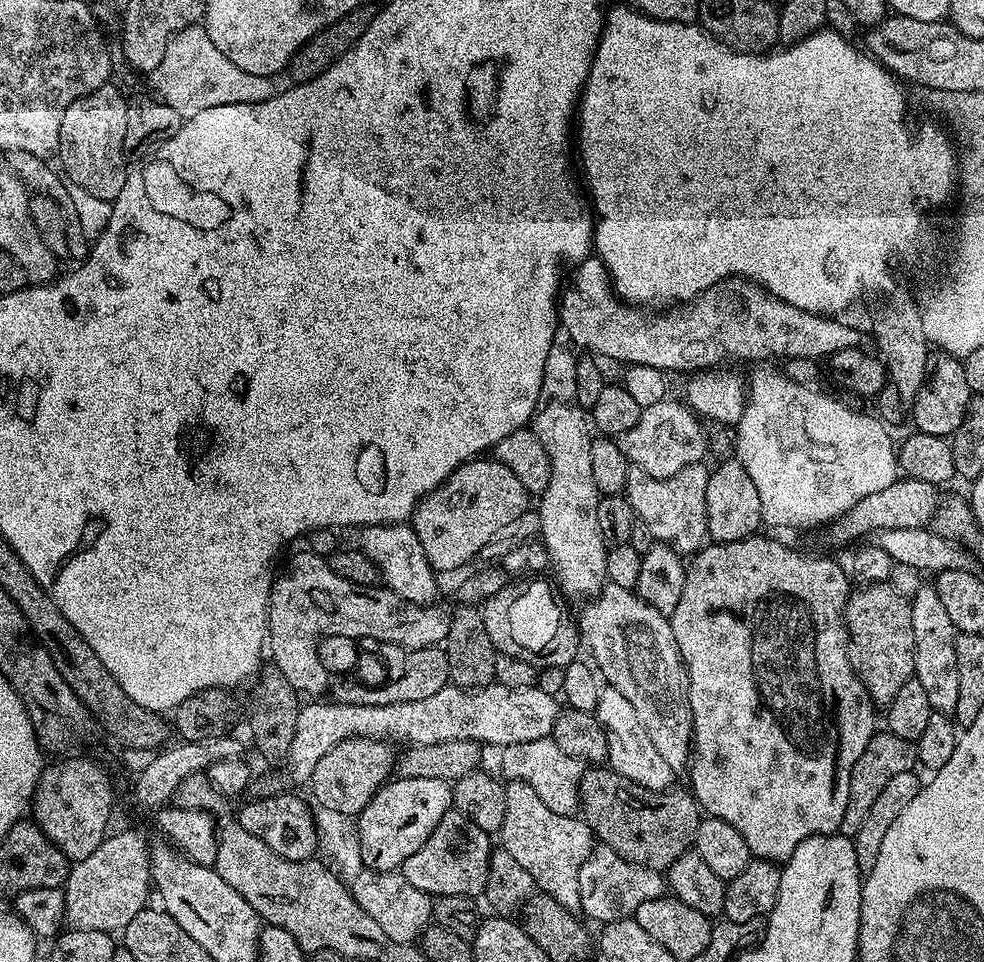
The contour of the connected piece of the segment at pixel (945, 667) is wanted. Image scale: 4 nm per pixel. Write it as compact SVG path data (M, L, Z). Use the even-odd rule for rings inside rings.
M921 583L918 594L910 598L910 603L914 622L914 679L922 682L926 689L932 711L955 713L958 706L958 633L954 622L950 622L942 598L938 598L938 590L931 583Z

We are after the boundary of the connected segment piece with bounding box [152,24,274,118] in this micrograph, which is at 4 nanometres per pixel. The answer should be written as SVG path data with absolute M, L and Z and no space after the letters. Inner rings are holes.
M200 24L184 28L167 44L162 62L158 62L152 79L156 88L155 95L178 110L181 118L210 110L214 106L257 104L274 95L273 81L269 77L238 70L238 66L234 66L234 62L214 46Z

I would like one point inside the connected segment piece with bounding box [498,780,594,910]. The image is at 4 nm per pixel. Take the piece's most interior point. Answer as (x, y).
(553, 848)

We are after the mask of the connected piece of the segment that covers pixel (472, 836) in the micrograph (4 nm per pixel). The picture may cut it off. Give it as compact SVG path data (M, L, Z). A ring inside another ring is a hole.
M450 810L434 826L434 834L402 865L402 874L410 886L418 886L428 896L479 897L488 887L488 863L494 851L493 837L483 832L469 816Z

